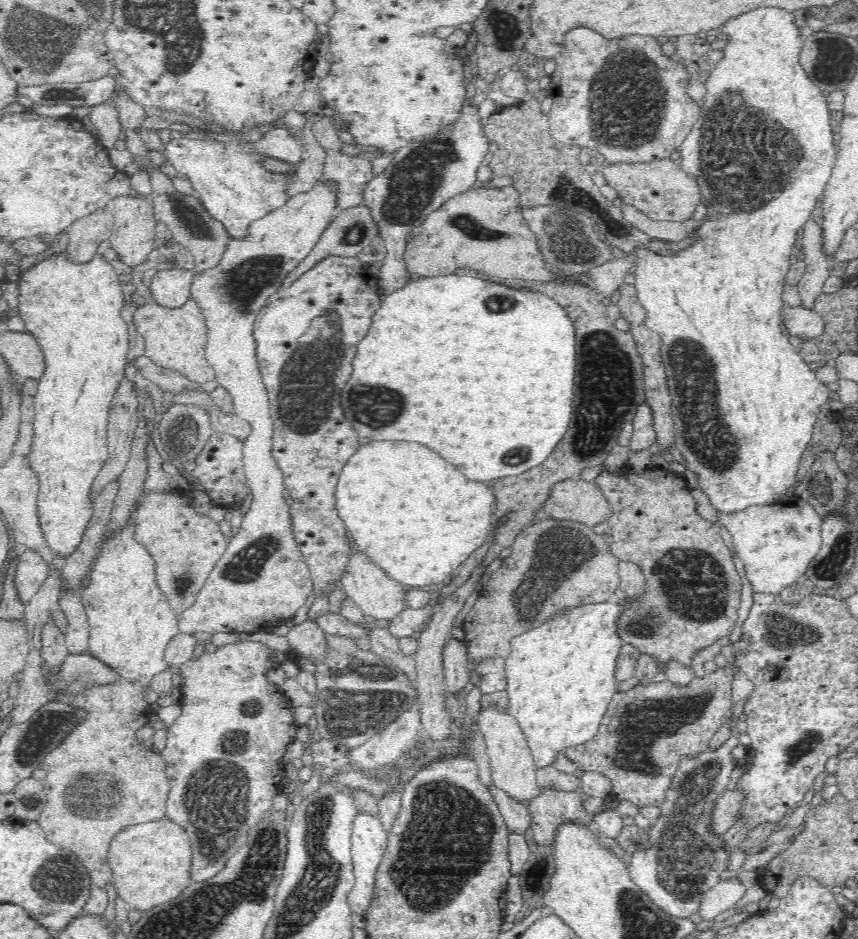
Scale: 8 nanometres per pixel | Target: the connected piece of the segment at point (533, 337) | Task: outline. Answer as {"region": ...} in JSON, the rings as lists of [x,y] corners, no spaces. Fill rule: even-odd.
{"region":[[[433,274],[428,276],[418,275],[418,278],[412,278],[408,282],[404,282],[404,286],[398,286],[394,290],[380,293],[380,304],[378,308],[372,312],[370,316],[370,324],[364,332],[364,336],[356,342],[356,350],[354,350],[354,356],[350,360],[350,376],[348,380],[342,384],[340,392],[338,392],[338,404],[342,408],[342,414],[344,418],[352,424],[354,430],[357,432],[361,439],[364,438],[394,438],[394,440],[414,440],[414,442],[420,442],[428,448],[432,448],[438,456],[442,456],[446,462],[452,464],[456,470],[466,478],[472,480],[479,480],[482,482],[487,482],[482,480],[482,478],[496,478],[500,477],[502,474],[518,474],[518,472],[524,472],[529,468],[544,462],[543,459],[546,458],[544,454],[554,446],[554,442],[558,440],[558,436],[564,432],[566,428],[566,422],[568,422],[568,414],[570,414],[570,398],[572,398],[572,368],[574,368],[574,329],[566,313],[562,310],[562,307],[553,301],[548,296],[544,294],[538,294],[538,291],[530,292],[530,290],[516,290],[516,288],[508,288],[508,286],[502,286],[502,284],[494,284],[494,282],[486,282],[486,280],[480,280],[480,278],[474,278],[474,276],[464,276],[464,274]],[[508,452],[508,456],[512,452],[516,452],[512,456],[512,464],[504,464],[504,454]]]}

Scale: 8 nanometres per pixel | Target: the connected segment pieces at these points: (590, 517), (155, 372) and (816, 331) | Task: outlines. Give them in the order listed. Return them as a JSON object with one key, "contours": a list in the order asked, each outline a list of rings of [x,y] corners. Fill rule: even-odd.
{"contours":[[[[570,478],[549,490],[542,508],[560,520],[580,522],[590,528],[600,524],[610,512],[608,501],[594,482]]],[[[141,356],[135,360],[135,369],[145,379],[158,385],[163,392],[170,392],[174,396],[185,392],[189,386],[195,387],[196,385],[200,385],[178,371],[154,364],[145,356]]],[[[804,304],[798,306],[791,306],[786,310],[783,308],[780,314],[780,323],[782,329],[784,329],[789,335],[801,337],[804,339],[809,339],[811,341],[816,341],[817,337],[825,332],[824,319],[815,310],[810,307],[804,306]]]]}

